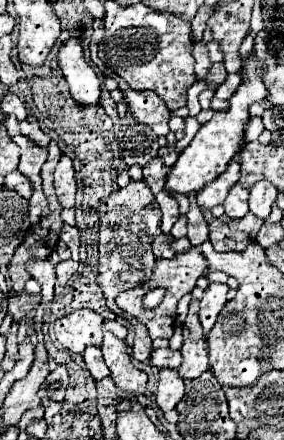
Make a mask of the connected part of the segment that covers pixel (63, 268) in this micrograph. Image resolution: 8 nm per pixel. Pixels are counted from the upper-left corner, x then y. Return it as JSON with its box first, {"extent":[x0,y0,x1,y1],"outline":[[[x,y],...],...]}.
{"extent":[54,259,78,295],"outline":[[[72,259],[62,261],[62,263],[58,263],[58,265],[56,265],[58,279],[56,279],[56,285],[54,287],[55,295],[62,293],[66,283],[68,283],[68,279],[70,279],[70,277],[76,273],[76,269],[78,269],[78,263],[76,263],[76,261],[72,261]]]}

